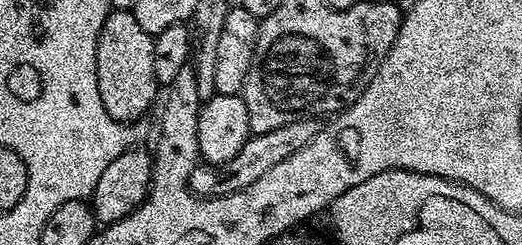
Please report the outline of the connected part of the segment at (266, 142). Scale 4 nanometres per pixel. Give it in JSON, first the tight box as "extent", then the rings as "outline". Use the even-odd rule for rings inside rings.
{"extent":[191,117,324,197],"outline":[[[306,117],[297,119],[293,123],[285,123],[285,127],[277,127],[273,131],[257,133],[247,138],[245,147],[229,159],[224,165],[209,165],[200,163],[196,165],[191,176],[191,189],[199,197],[220,197],[241,191],[245,187],[257,183],[265,171],[269,171],[276,163],[282,163],[293,155],[293,151],[301,151],[305,143],[310,143],[313,135],[317,135],[323,129],[324,122],[317,117]]]}

